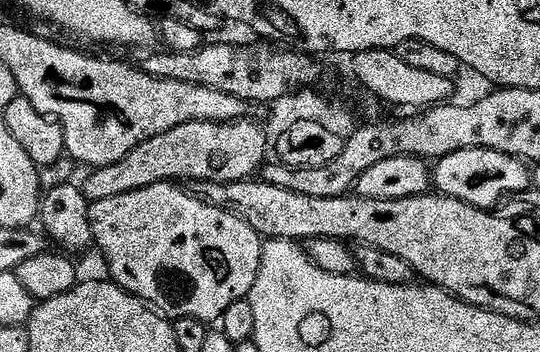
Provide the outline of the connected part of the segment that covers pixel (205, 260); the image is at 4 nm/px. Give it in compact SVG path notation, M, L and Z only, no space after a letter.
M175 182L156 183L134 193L106 197L88 208L92 238L108 262L111 282L135 295L143 303L163 313L169 320L197 319L205 325L215 324L234 305L236 299L248 299L258 277L264 243L244 218L227 206L211 207L183 191Z

